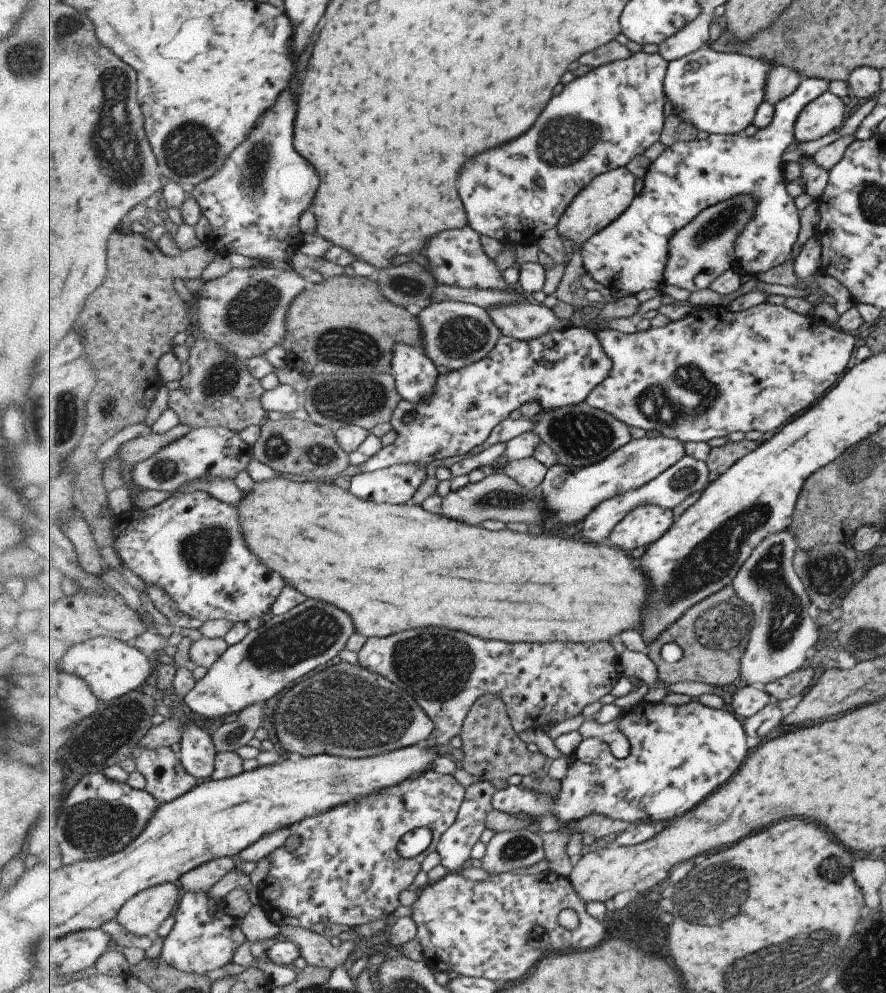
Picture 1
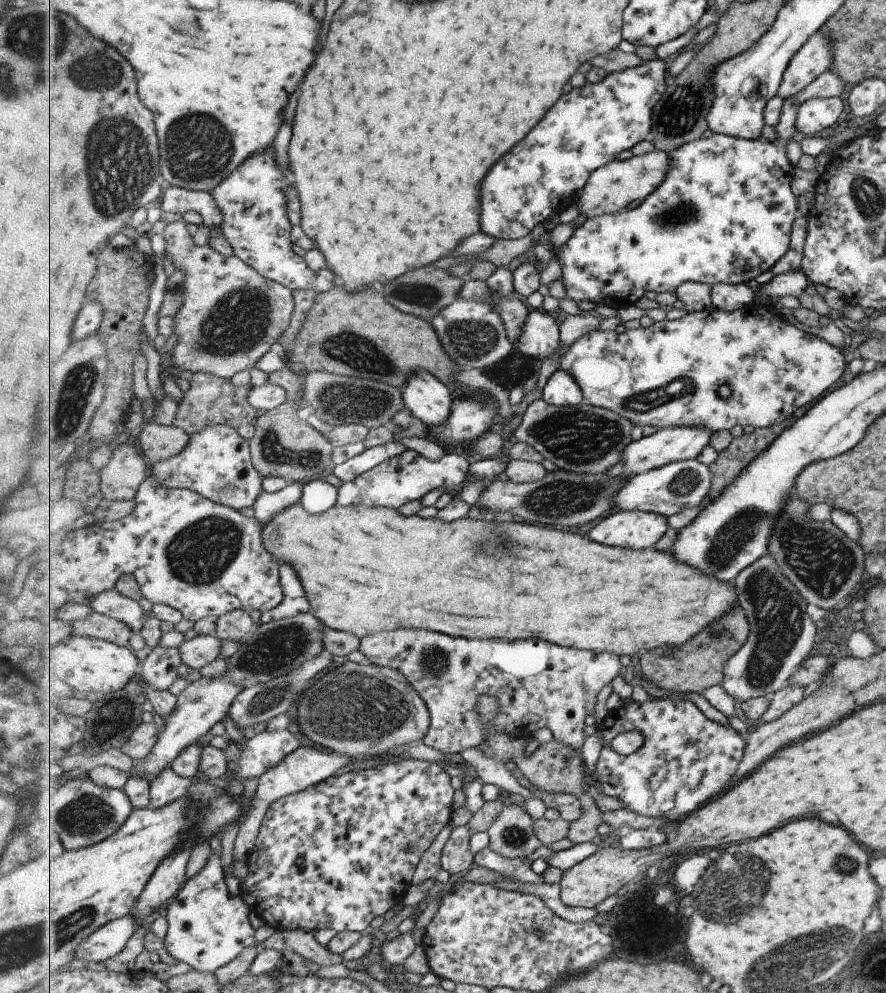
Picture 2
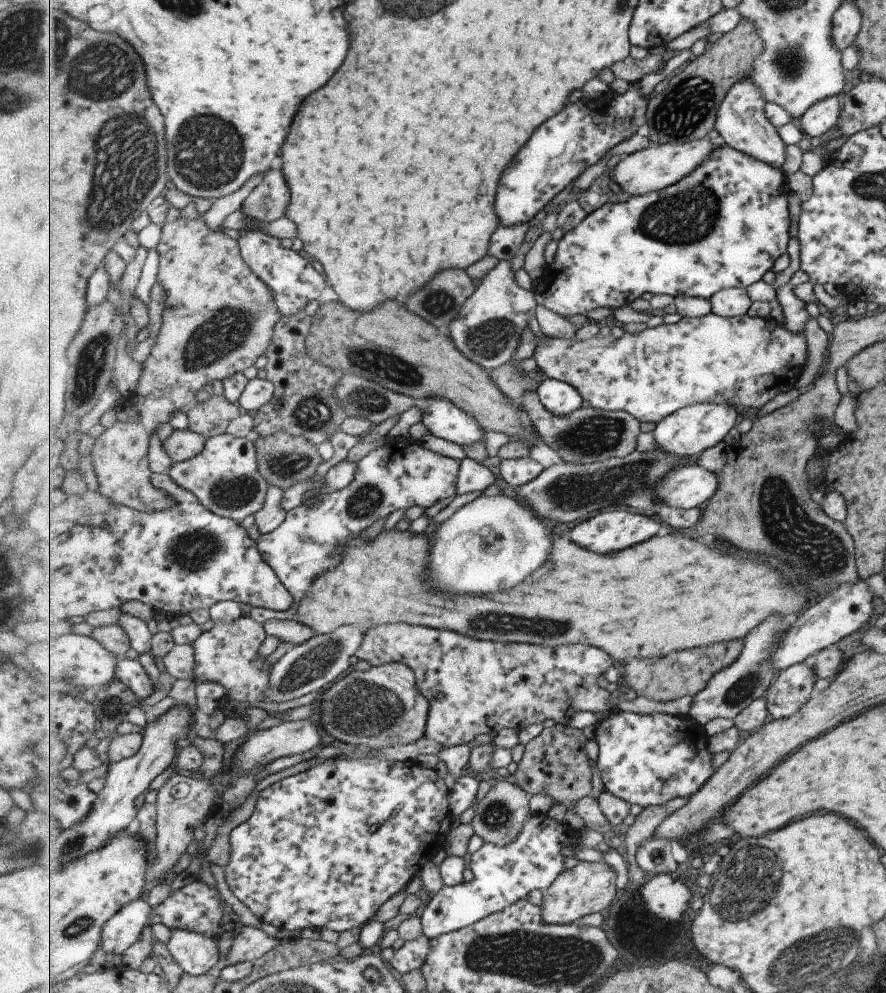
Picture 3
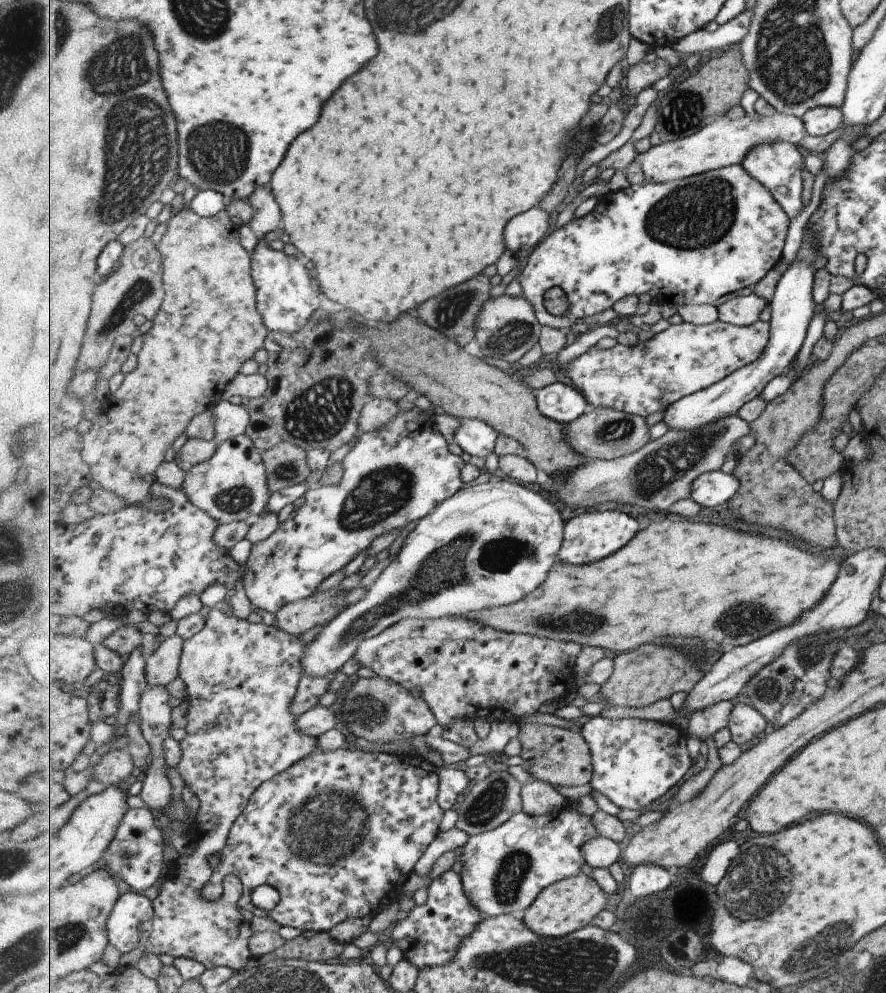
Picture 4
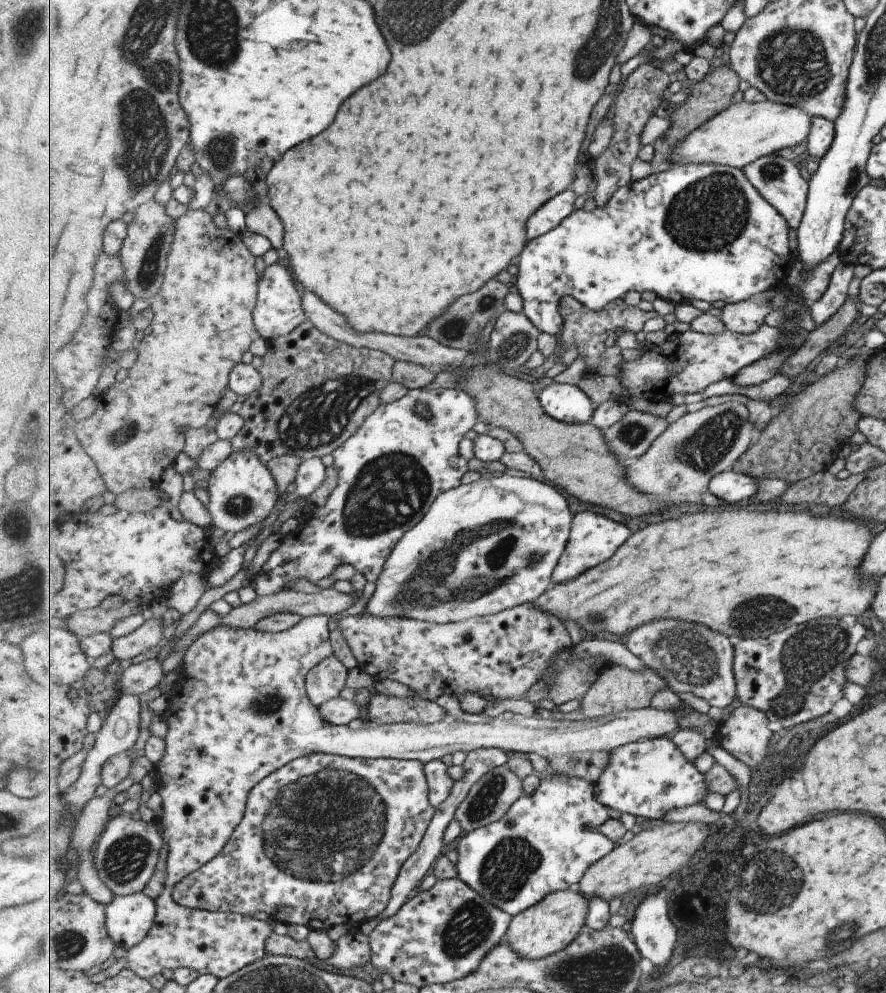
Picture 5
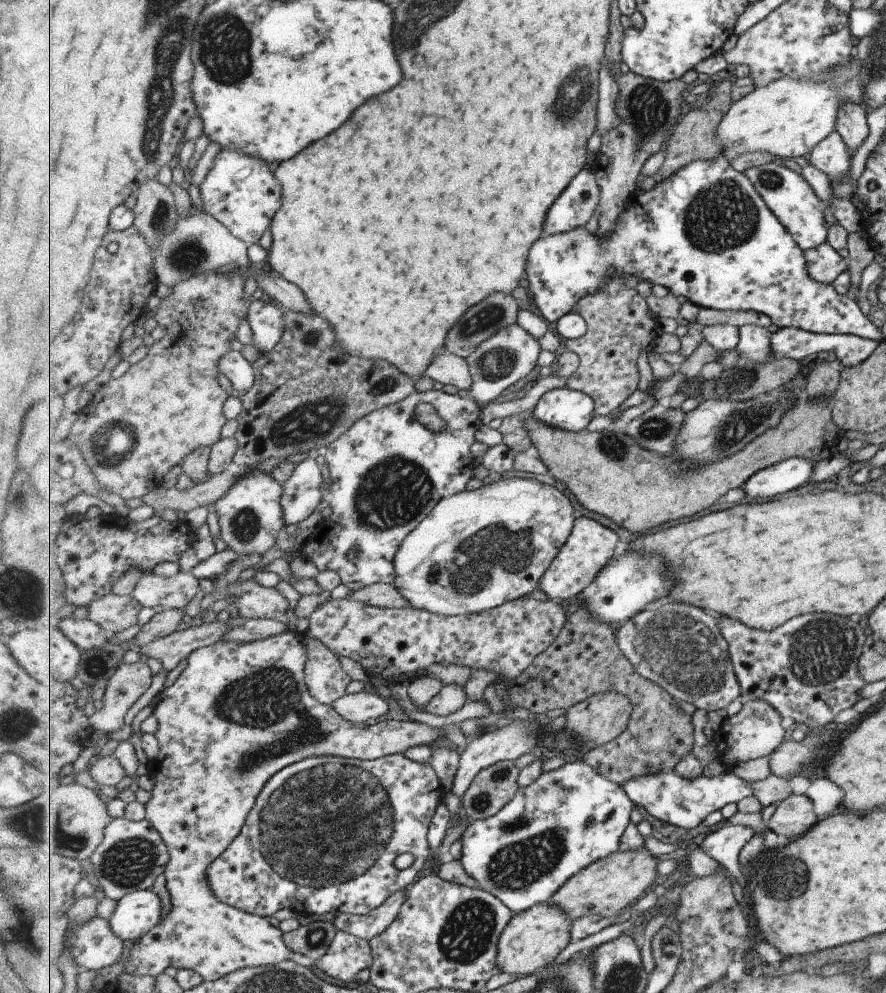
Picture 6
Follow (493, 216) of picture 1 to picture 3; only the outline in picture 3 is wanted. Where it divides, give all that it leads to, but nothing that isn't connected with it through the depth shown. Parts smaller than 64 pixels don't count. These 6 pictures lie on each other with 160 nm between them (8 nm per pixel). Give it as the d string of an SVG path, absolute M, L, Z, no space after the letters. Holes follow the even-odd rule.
M639 81L629 83L629 88L623 94L617 94L609 90L604 96L596 99L586 99L577 96L575 104L569 104L563 112L559 112L551 122L545 122L537 134L533 134L531 142L523 146L523 150L515 156L515 162L503 172L499 194L497 194L497 216L501 220L501 227L522 225L533 220L557 194L561 194L573 180L577 180L587 168L603 160L607 154L639 132L646 131L648 124L648 110L651 97L643 98Z

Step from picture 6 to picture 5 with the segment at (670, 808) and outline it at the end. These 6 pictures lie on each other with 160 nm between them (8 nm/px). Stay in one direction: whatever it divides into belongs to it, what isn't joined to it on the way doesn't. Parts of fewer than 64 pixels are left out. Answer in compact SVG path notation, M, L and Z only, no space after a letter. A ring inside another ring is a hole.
M667 735L615 749L611 752L607 770L595 786L599 800L611 809L655 821L662 820L668 810L700 804L707 794L711 794L705 774L695 768L694 762L689 762L672 736Z

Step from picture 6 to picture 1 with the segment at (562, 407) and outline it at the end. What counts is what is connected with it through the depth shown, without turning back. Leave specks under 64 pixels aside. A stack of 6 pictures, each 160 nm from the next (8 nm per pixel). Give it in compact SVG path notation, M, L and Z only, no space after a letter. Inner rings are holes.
M565 322L560 329L553 328L555 324L549 332L540 337L524 341L502 334L495 348L479 362L440 374L436 382L436 392L433 391L426 401L411 402L403 399L390 420L397 438L390 445L384 446L375 457L358 466L361 472L368 473L393 465L425 466L449 456L471 454L473 449L481 446L491 436L498 424L511 418L515 410L521 410L523 405L531 401L539 401L544 411L563 409L585 401L593 389L610 376L614 362L603 348L598 332L587 327L575 326L570 322ZM407 412L415 414L411 424L403 422L403 416Z

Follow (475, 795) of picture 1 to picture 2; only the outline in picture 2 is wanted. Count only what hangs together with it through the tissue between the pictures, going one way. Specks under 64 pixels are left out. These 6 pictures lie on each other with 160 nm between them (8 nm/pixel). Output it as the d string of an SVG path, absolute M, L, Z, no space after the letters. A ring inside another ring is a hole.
M469 825L455 828L444 845L441 854L441 867L451 875L461 874L475 867L474 852L471 850L471 839L474 832Z

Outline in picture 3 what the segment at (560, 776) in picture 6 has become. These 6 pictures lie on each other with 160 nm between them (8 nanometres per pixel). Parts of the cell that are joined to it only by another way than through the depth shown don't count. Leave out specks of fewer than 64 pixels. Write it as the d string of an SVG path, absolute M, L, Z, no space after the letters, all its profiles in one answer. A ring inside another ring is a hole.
M539 813L527 821L513 845L502 847L483 843L478 850L470 852L469 868L474 877L461 885L446 886L432 898L421 915L424 934L434 939L461 930L526 899L533 890L546 892L565 870L565 858L561 850L563 846L571 846L575 842L575 832L571 834L571 830L563 821L555 822L547 814Z

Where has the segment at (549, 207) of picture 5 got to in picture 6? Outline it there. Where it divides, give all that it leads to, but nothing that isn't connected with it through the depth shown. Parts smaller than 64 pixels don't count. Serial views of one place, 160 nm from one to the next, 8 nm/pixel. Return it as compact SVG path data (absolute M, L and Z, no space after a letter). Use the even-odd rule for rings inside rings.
M585 168L575 177L547 214L543 236L570 231L586 225L593 212L598 211L601 198L596 175Z

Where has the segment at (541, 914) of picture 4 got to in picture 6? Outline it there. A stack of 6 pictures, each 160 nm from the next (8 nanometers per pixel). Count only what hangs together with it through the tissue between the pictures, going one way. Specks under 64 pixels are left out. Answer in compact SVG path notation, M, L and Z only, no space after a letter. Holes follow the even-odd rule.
M549 902L515 913L498 942L497 971L527 977L535 970L549 966L569 946L569 942L573 941L573 926L574 921L568 914L559 905Z

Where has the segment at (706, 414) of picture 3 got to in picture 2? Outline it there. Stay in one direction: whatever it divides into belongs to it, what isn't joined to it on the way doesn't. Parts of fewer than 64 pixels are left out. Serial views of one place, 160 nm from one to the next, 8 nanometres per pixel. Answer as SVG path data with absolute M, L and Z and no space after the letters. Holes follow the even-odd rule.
M667 427L659 429L652 435L642 437L638 441L631 441L620 458L624 464L622 474L630 479L635 475L649 473L653 469L659 469L675 461L698 458L709 444L711 434L712 432L707 427Z

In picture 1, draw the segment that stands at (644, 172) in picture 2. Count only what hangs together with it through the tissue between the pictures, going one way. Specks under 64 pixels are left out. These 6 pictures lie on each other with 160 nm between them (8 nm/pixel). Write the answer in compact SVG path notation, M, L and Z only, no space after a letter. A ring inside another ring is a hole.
M625 167L594 178L594 181L578 194L577 198L570 204L570 208L560 218L556 226L560 235L569 239L572 245L578 246L581 250L581 247L590 241L591 237L595 237L598 232L617 221L632 206L636 197L635 179L635 176Z

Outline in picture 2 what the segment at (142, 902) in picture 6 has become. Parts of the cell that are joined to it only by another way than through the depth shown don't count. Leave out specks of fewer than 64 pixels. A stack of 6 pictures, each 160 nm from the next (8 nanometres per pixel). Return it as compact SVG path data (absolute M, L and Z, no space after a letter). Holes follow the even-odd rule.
M131 915L115 919L90 934L75 951L75 957L87 962L107 962L117 956L138 933L139 922Z

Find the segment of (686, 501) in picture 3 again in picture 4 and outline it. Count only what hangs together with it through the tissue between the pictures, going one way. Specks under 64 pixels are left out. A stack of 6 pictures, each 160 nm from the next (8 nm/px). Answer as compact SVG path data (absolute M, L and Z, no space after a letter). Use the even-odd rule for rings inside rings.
M721 469L703 473L694 480L690 498L701 506L719 506L738 494L740 480Z

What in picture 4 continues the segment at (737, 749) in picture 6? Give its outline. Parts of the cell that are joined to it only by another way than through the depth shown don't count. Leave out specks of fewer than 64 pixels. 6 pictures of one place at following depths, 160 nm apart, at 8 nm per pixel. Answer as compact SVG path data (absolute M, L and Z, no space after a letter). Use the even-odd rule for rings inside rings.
M739 703L731 715L728 728L737 744L749 744L765 732L769 721L751 703Z

